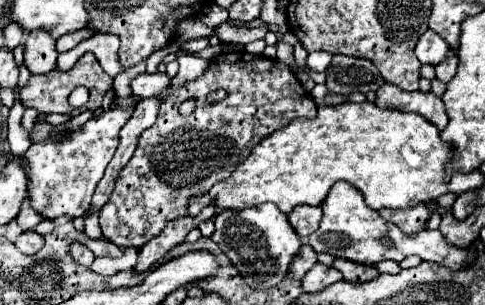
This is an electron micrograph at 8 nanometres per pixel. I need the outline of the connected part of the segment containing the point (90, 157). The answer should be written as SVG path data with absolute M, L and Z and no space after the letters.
M117 97L111 103L109 111L87 121L83 127L71 131L69 137L61 141L39 141L33 143L19 159L27 165L29 177L29 205L33 211L41 213L43 219L57 219L61 215L83 217L91 205L91 197L95 193L97 183L103 177L105 167L113 159L119 143L119 131L135 111L133 97Z

